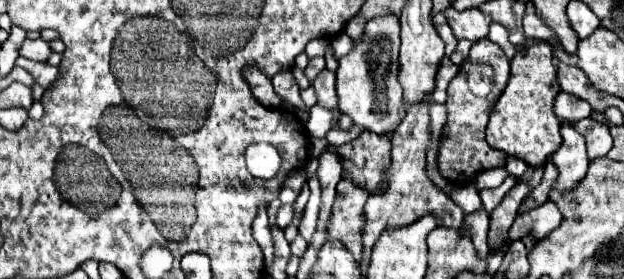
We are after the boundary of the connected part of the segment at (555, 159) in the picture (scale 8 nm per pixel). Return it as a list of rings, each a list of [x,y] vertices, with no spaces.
[[[570,122],[562,124],[562,146],[550,158],[552,164],[558,168],[558,178],[554,182],[554,190],[570,192],[570,188],[578,186],[578,180],[586,176],[588,156],[584,146],[584,136],[578,134]]]

